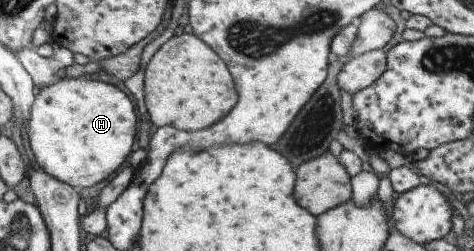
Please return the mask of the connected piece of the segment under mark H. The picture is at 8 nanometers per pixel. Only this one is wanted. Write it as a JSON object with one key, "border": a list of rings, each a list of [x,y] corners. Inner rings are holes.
{"border":[[[84,77],[59,79],[34,96],[31,114],[27,120],[27,149],[45,174],[76,190],[89,188],[109,178],[121,166],[121,162],[130,156],[135,140],[135,124],[137,118],[133,102],[114,85]]]}

